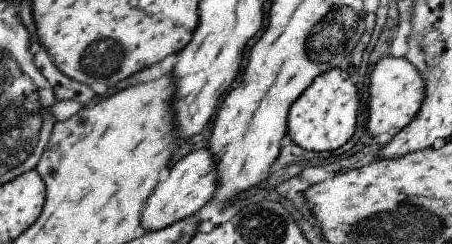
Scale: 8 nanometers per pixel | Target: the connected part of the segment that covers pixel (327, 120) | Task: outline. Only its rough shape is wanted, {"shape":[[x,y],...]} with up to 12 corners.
{"shape":[[324,72],[288,112],[288,138],[330,152],[354,134],[348,74]]}

